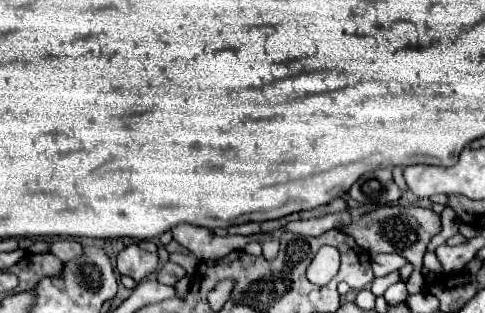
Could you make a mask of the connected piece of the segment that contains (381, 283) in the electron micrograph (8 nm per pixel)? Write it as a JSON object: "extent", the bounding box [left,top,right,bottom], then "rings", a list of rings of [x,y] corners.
{"extent":[371,271,399,296],"rings":[[[395,271],[395,273],[391,273],[391,275],[387,275],[387,277],[375,277],[371,283],[371,291],[376,296],[381,296],[384,294],[385,289],[393,283],[393,281],[397,281],[399,279],[399,273]]]}

